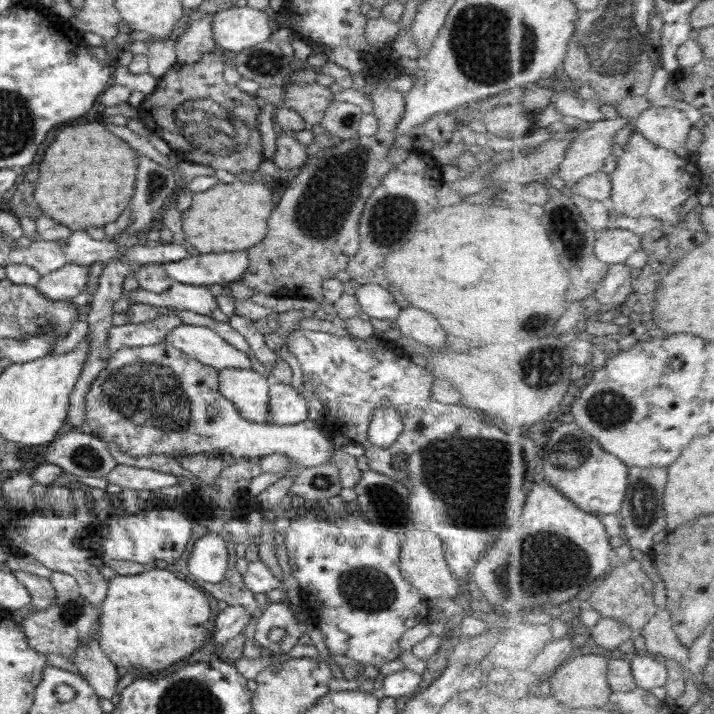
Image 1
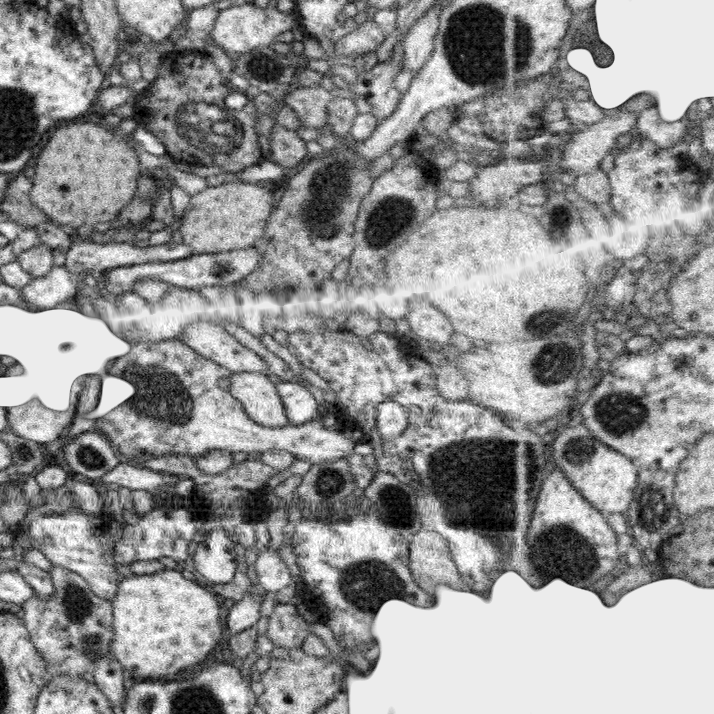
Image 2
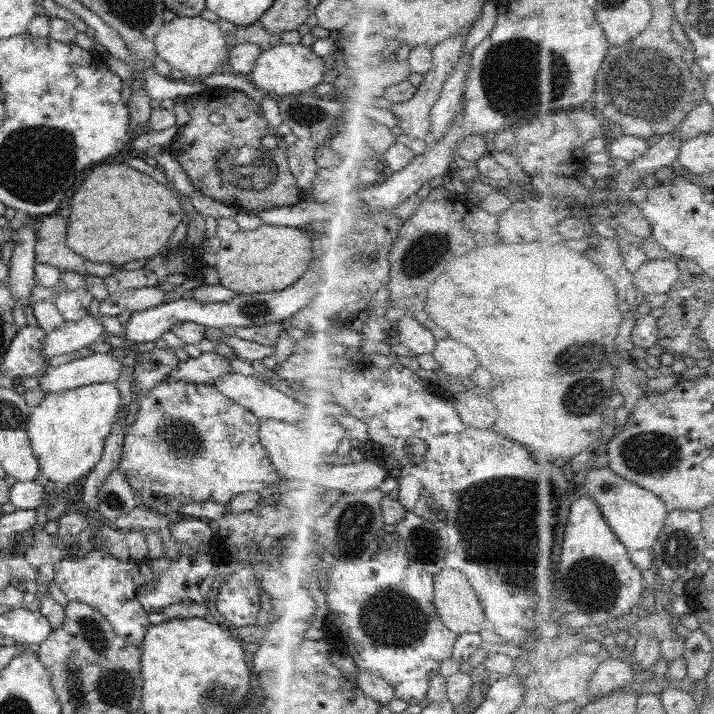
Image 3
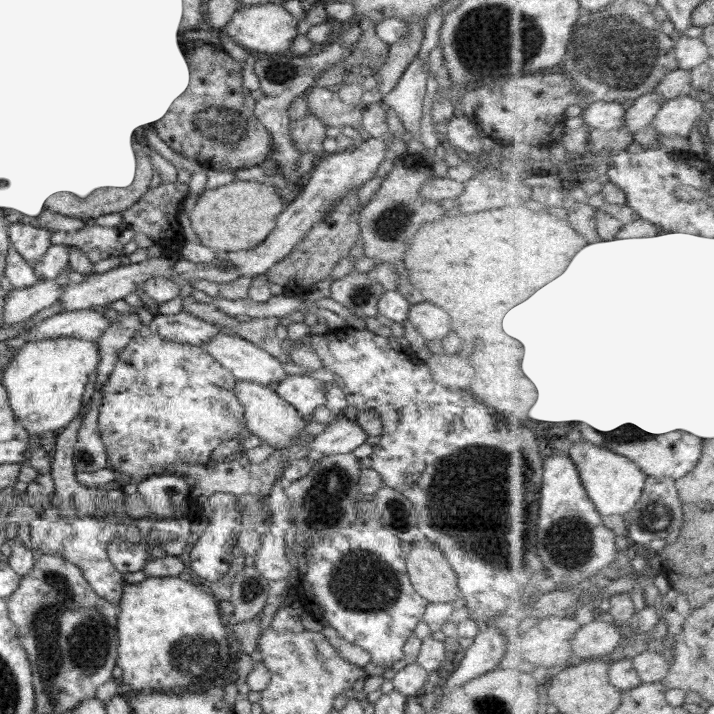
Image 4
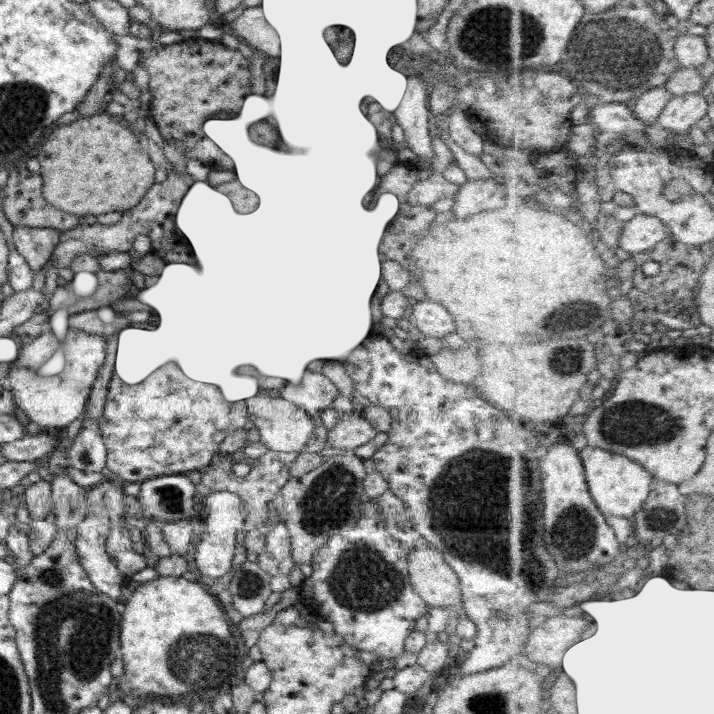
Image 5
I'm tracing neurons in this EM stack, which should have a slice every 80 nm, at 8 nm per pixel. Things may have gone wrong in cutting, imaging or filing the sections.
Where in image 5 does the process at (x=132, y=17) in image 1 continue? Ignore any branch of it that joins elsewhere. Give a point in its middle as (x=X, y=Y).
(x=175, y=3)

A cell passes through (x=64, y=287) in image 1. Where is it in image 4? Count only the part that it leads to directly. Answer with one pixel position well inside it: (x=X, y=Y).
(x=21, y=305)

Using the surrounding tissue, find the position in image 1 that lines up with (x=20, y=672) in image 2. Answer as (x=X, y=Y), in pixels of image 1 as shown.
(x=14, y=673)

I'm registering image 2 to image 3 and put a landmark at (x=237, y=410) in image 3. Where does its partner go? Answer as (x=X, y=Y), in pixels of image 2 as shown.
(x=215, y=366)

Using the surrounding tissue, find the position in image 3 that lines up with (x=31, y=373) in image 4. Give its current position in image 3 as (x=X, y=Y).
(x=59, y=415)

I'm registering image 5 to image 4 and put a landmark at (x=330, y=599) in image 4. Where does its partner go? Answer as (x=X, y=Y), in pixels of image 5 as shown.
(x=330, y=599)

